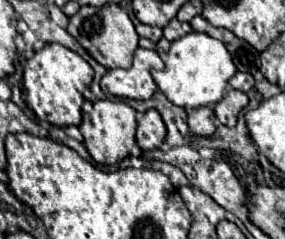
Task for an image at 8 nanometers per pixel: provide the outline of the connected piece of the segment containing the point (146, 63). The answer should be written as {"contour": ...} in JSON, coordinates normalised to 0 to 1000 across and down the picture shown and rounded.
{"contour":[[[477,205],[470,264],[456,289],[386,289],[358,322],[358,381],[400,406],[512,423],[554,372],[526,289],[568,289],[575,264],[547,213],[526,205]]]}

